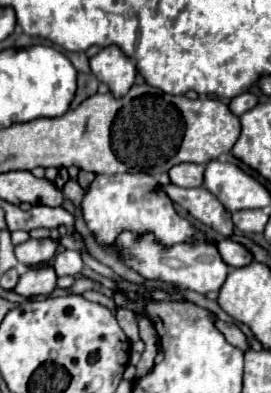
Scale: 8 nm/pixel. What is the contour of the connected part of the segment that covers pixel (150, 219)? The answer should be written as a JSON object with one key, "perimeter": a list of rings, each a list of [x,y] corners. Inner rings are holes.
{"perimeter":[[[116,173],[116,175],[96,175],[88,193],[82,201],[82,217],[88,229],[96,235],[98,243],[112,243],[122,229],[134,233],[152,231],[162,243],[174,245],[192,237],[204,239],[200,231],[196,231],[186,219],[182,219],[176,211],[172,201],[156,191],[158,183],[154,177],[146,173]]]}

